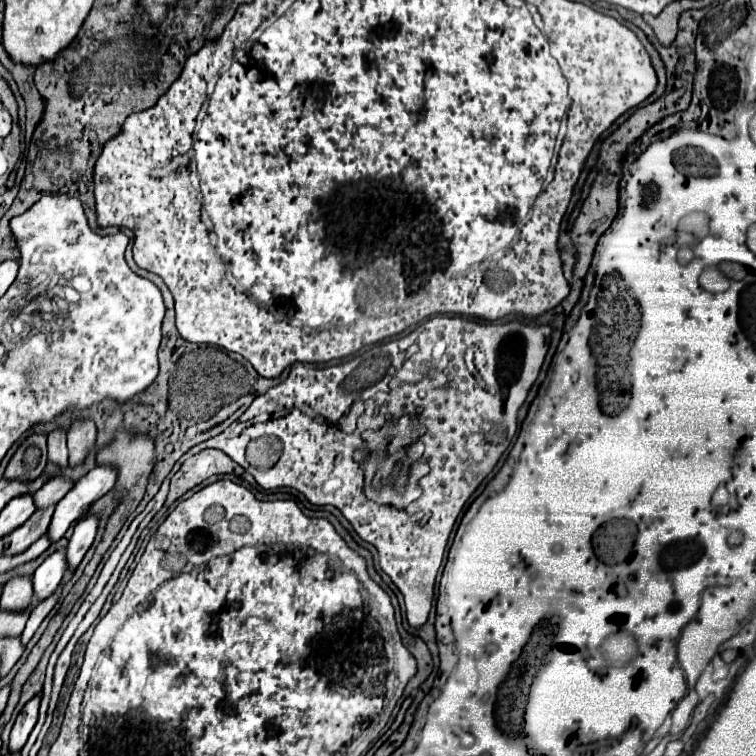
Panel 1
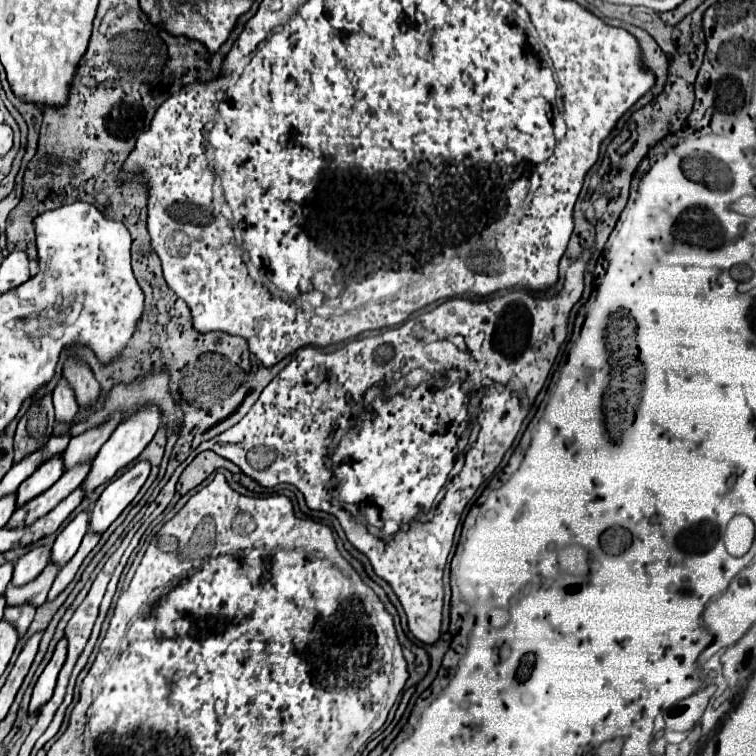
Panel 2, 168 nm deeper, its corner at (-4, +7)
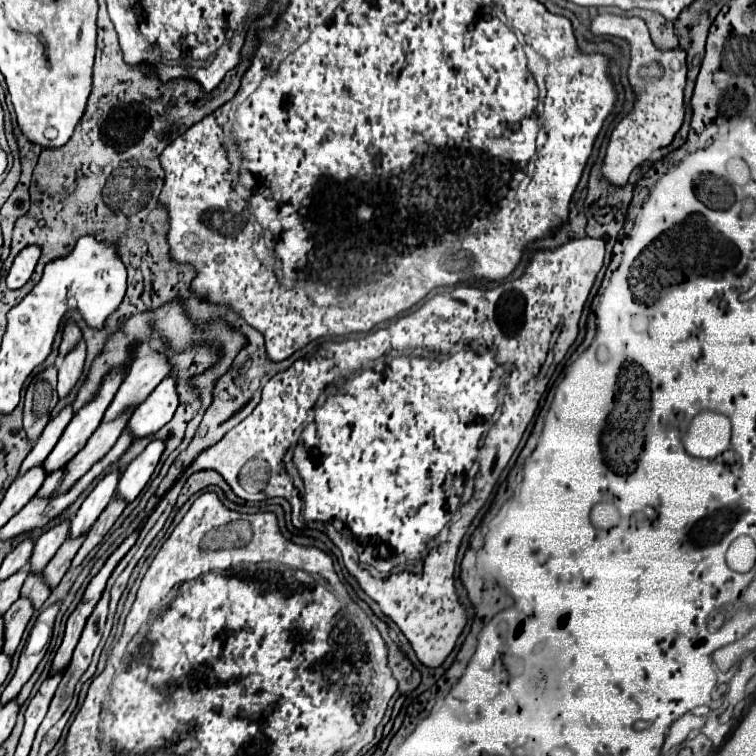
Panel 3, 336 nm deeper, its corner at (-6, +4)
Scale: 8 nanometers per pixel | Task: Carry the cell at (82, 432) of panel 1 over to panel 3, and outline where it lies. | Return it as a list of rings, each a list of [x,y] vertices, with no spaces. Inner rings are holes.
[[[67,323],[67,325],[65,325],[65,331],[63,331],[63,341],[61,341],[61,345],[59,345],[59,357],[67,355],[67,351],[69,351],[71,347],[75,347],[75,343],[79,343],[81,339],[83,339],[81,329],[79,329],[75,323]]]

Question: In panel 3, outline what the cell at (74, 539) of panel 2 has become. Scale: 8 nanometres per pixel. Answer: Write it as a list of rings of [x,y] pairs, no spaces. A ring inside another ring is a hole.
[[[109,473],[103,481],[97,483],[97,487],[89,493],[89,497],[83,501],[83,505],[79,507],[75,519],[71,521],[71,529],[69,529],[69,539],[77,539],[79,535],[85,535],[91,525],[95,523],[95,519],[101,515],[101,511],[107,507],[107,503],[111,501],[117,481],[119,481],[121,473]]]

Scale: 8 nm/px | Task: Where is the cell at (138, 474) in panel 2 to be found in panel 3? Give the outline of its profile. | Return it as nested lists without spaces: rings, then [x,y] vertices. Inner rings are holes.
[[[157,439],[151,441],[147,445],[147,449],[137,459],[133,459],[129,463],[129,467],[121,473],[121,479],[119,479],[115,495],[121,497],[125,503],[135,501],[135,497],[143,491],[143,487],[151,479],[163,449],[165,449],[165,445],[161,441],[157,441]]]

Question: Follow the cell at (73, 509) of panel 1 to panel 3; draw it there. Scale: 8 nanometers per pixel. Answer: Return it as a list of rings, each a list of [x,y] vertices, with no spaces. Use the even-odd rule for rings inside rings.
[[[169,375],[153,389],[153,393],[133,411],[131,419],[127,421],[127,429],[131,431],[133,441],[149,437],[157,433],[163,425],[167,425],[177,405],[179,401],[175,391],[175,379]]]

